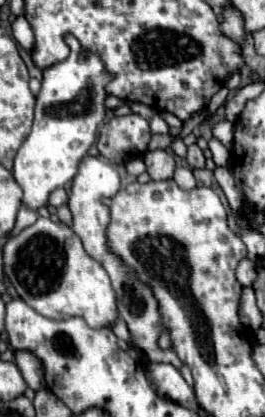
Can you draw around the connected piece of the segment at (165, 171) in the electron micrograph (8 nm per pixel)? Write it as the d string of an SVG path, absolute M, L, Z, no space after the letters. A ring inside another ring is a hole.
M147 150L143 154L143 162L153 180L167 180L175 172L175 160L165 150Z

